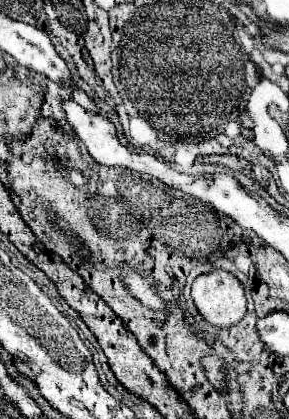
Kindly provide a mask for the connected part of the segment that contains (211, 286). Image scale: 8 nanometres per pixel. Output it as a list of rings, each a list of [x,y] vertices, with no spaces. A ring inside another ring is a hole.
[[[213,271],[193,281],[191,299],[199,315],[213,327],[225,329],[245,317],[247,301],[239,279],[227,271]]]

